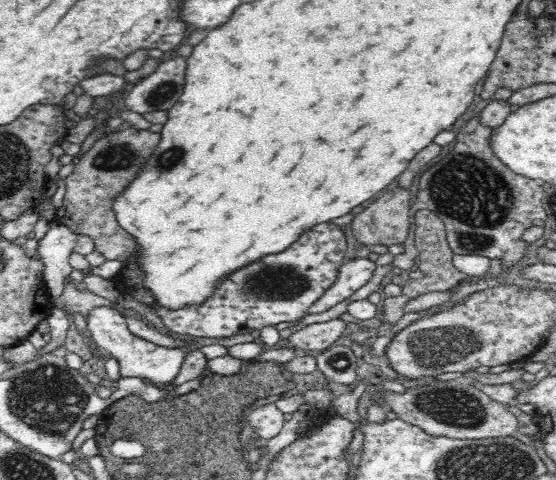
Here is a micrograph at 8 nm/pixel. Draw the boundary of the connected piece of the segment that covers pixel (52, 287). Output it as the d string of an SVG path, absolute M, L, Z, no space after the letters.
M52 221L44 237L38 240L37 253L45 265L42 280L54 309L56 299L64 293L64 279L73 270L68 257L76 247L76 239L78 239L77 234L69 227Z

